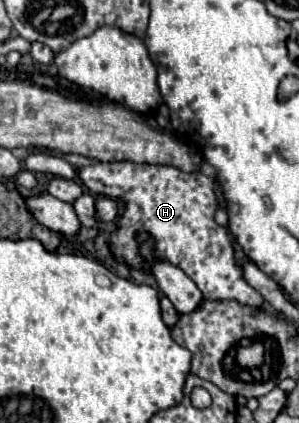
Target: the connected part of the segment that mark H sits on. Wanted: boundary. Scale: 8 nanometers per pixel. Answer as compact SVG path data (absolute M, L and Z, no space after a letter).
M119 161L89 165L79 171L79 177L89 191L123 199L127 203L127 209L121 215L121 227L111 241L113 253L119 261L135 267L147 265L139 255L135 241L135 233L145 229L155 237L157 257L181 267L205 299L235 299L243 305L249 303L251 307L263 305L263 297L247 285L241 267L235 265L227 229L213 221L217 209L213 191L217 189L217 181L213 167L203 163L199 171L185 173L167 165L137 165L131 161Z

